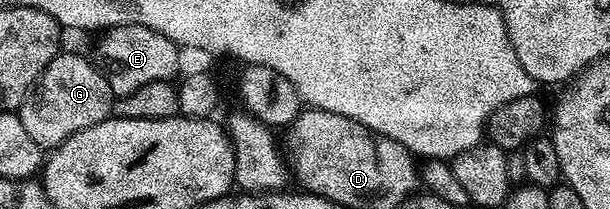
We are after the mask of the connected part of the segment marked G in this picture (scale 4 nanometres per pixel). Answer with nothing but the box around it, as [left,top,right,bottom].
[17,52,113,151]

